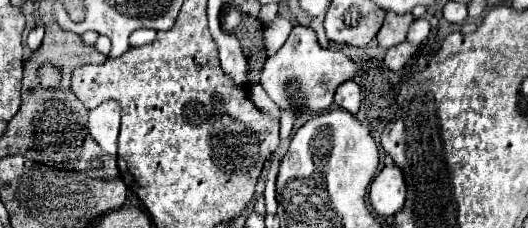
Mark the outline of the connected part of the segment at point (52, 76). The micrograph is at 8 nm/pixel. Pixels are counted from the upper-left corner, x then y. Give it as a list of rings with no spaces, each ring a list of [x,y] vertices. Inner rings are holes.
[[[45,64],[45,66],[41,68],[41,84],[43,84],[45,88],[57,86],[57,84],[59,84],[59,72],[57,72],[57,68]]]

